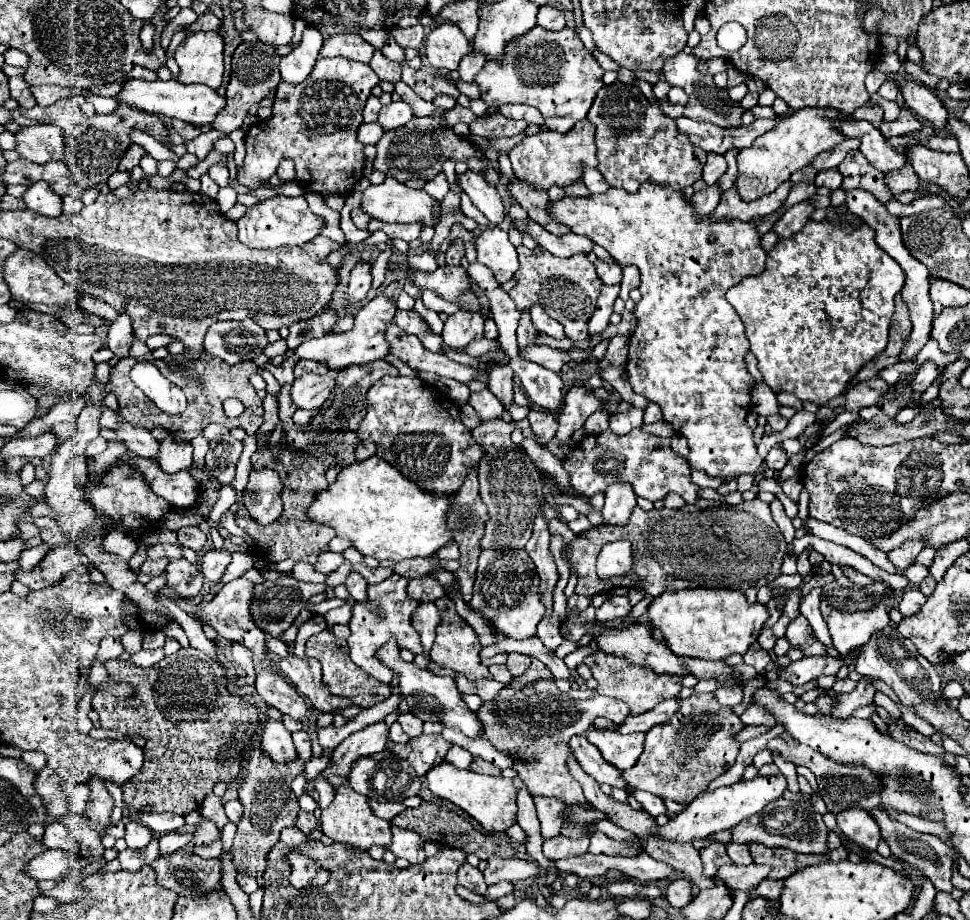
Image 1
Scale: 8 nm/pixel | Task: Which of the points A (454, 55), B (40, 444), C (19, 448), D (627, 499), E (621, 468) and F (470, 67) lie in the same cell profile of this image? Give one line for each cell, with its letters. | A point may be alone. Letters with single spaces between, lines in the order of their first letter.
A
B C
D
E
F

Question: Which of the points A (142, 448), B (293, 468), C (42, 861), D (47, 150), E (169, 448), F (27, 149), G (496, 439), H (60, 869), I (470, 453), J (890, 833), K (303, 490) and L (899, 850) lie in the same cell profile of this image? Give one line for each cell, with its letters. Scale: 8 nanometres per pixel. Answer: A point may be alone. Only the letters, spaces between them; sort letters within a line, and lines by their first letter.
A
B K
C H
D F
E
G
I
J L

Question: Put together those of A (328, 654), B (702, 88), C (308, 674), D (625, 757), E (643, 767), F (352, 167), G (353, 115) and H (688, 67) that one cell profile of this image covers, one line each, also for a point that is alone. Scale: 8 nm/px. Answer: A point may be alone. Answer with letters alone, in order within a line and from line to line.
A
B H
C
D
E
F G

